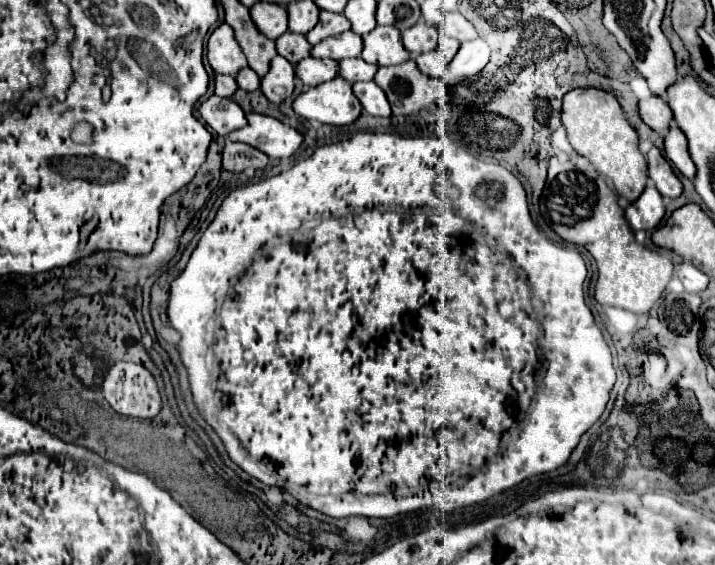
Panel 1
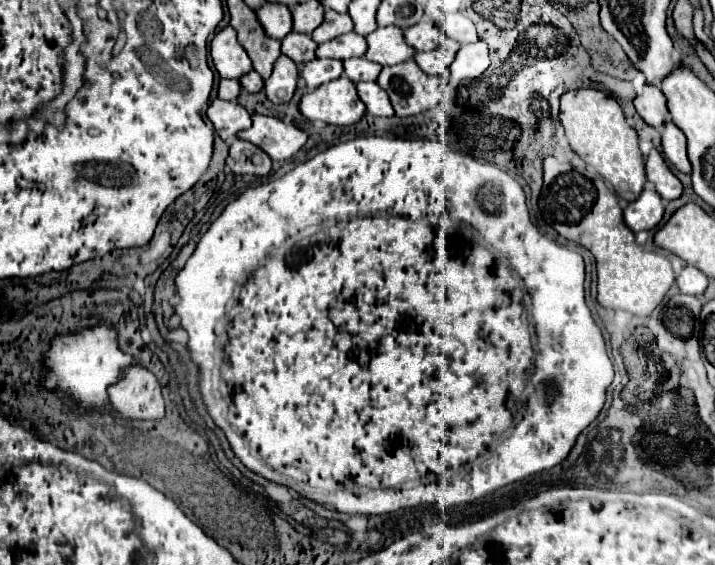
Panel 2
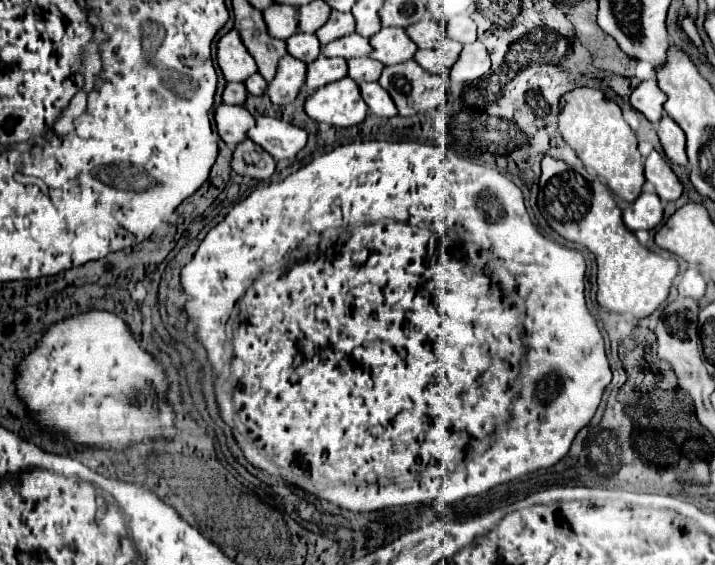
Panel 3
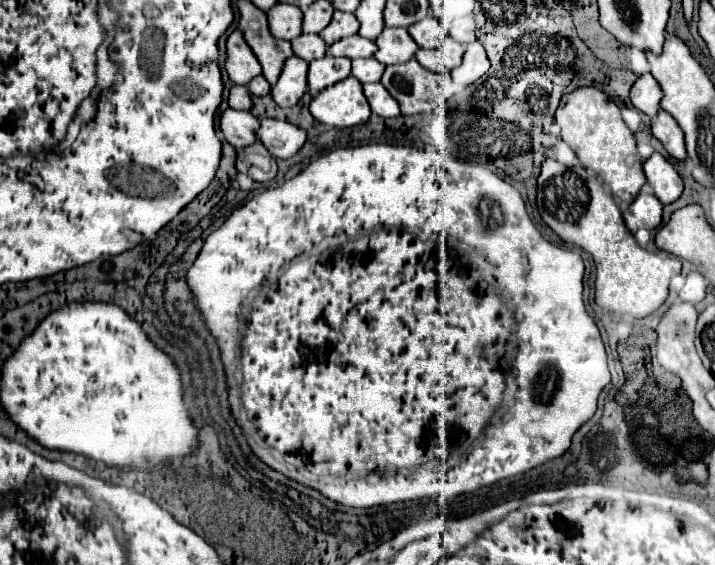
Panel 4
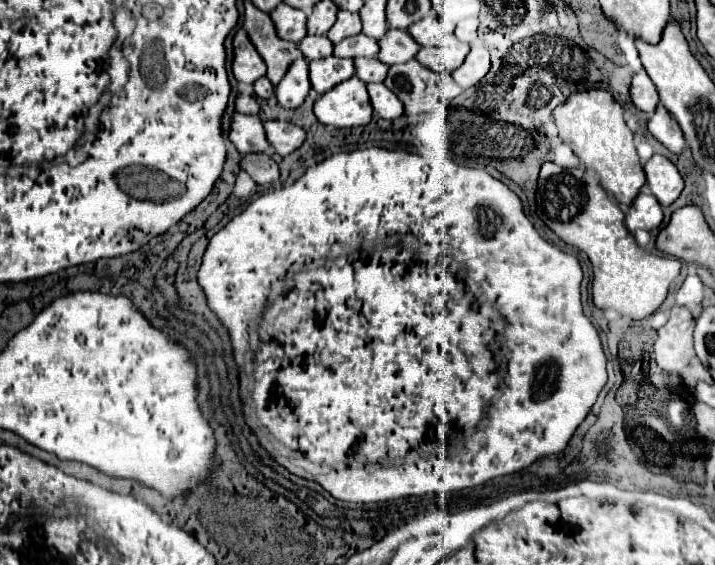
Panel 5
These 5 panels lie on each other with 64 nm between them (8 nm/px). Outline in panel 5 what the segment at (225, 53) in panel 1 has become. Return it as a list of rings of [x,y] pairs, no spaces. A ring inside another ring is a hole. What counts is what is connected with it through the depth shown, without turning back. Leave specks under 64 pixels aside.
[[[242,28],[236,30],[232,38],[232,46],[234,46],[234,58],[232,58],[234,78],[244,84],[254,84],[260,76],[264,76],[266,68],[260,60],[260,54],[252,48],[252,42],[248,40]]]

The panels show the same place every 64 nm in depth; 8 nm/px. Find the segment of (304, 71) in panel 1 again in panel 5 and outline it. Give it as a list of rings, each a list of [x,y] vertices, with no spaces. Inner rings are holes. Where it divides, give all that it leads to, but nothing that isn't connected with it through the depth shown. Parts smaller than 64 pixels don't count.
[[[326,56],[310,62],[310,84],[318,94],[334,88],[336,84],[354,76],[354,60],[352,58],[336,58]]]

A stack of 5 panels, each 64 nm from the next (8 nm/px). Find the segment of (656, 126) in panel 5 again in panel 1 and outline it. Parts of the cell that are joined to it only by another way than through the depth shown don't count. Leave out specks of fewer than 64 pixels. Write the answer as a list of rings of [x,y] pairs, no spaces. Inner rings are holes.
[[[672,124],[668,136],[664,138],[664,150],[666,150],[666,156],[670,162],[674,162],[674,166],[690,180],[694,180],[696,176],[696,166],[690,158],[690,152],[688,152],[688,140],[684,136],[684,132]]]

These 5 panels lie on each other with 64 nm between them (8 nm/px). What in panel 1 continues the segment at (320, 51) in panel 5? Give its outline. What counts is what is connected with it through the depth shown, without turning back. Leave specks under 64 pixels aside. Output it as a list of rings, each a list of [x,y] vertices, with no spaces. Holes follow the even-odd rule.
[[[284,32],[280,38],[276,38],[276,52],[286,58],[290,64],[298,64],[306,56],[310,56],[310,44],[304,34],[292,34]]]

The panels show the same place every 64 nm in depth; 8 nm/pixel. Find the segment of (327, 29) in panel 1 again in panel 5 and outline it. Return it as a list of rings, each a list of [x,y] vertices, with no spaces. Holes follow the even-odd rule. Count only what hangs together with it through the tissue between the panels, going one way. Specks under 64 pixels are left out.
[[[340,10],[338,18],[336,18],[336,24],[326,32],[326,38],[332,44],[338,44],[340,40],[344,40],[348,36],[356,36],[360,32],[362,32],[362,20],[360,20],[360,16],[352,14],[352,12],[346,12],[346,10]]]

